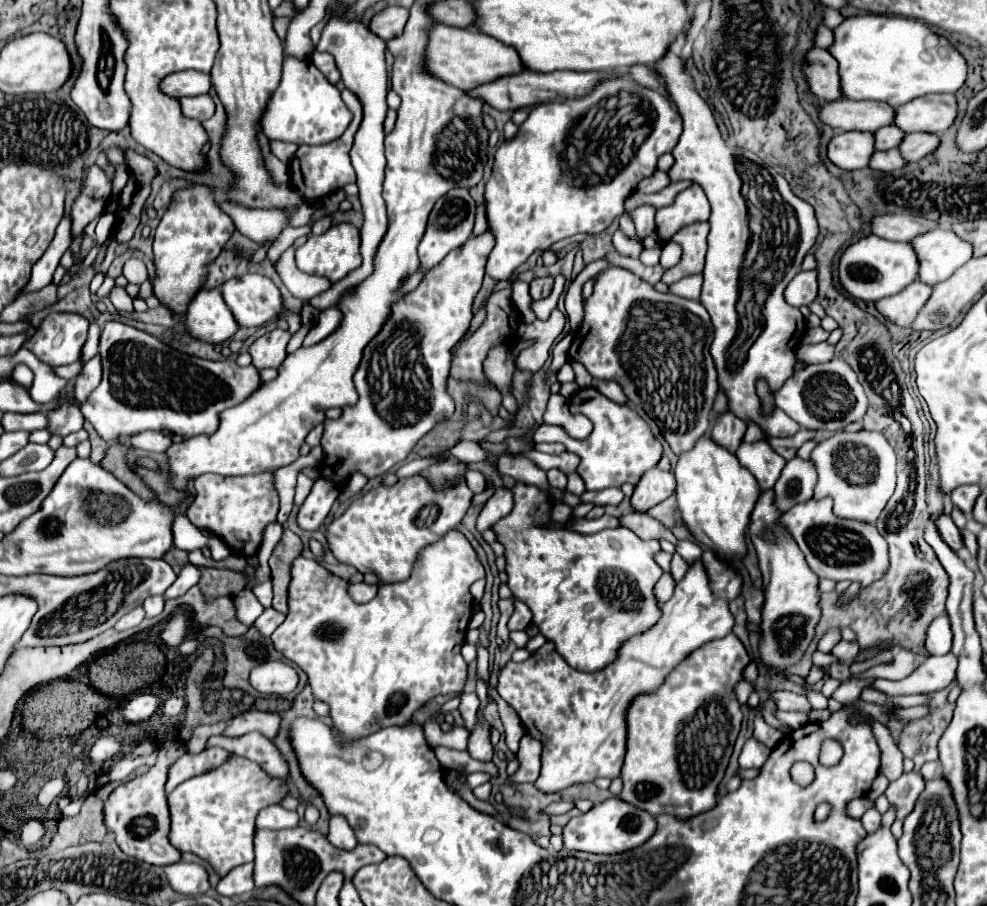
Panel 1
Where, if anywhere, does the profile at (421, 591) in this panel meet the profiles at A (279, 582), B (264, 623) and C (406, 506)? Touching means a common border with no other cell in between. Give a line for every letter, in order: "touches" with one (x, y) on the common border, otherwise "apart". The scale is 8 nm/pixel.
A: touches (289, 585)
B: touches (278, 625)
C: touches (417, 558)

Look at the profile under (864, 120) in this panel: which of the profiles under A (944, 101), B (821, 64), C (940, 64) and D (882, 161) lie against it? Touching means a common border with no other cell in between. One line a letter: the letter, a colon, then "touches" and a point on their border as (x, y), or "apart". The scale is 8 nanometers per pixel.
A: touches (893, 116)
B: touches (830, 100)
C: touches (870, 100)
D: apart

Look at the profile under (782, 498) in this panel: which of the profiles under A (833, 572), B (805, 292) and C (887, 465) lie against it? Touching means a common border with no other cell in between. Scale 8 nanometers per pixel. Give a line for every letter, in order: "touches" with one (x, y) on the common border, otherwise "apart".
A: touches (796, 503)
B: apart
C: touches (817, 475)

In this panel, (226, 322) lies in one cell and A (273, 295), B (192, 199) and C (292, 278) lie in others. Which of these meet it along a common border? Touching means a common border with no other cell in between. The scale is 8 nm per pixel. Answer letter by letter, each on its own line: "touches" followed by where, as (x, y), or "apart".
A: touches (229, 307)
B: touches (189, 303)
C: apart

